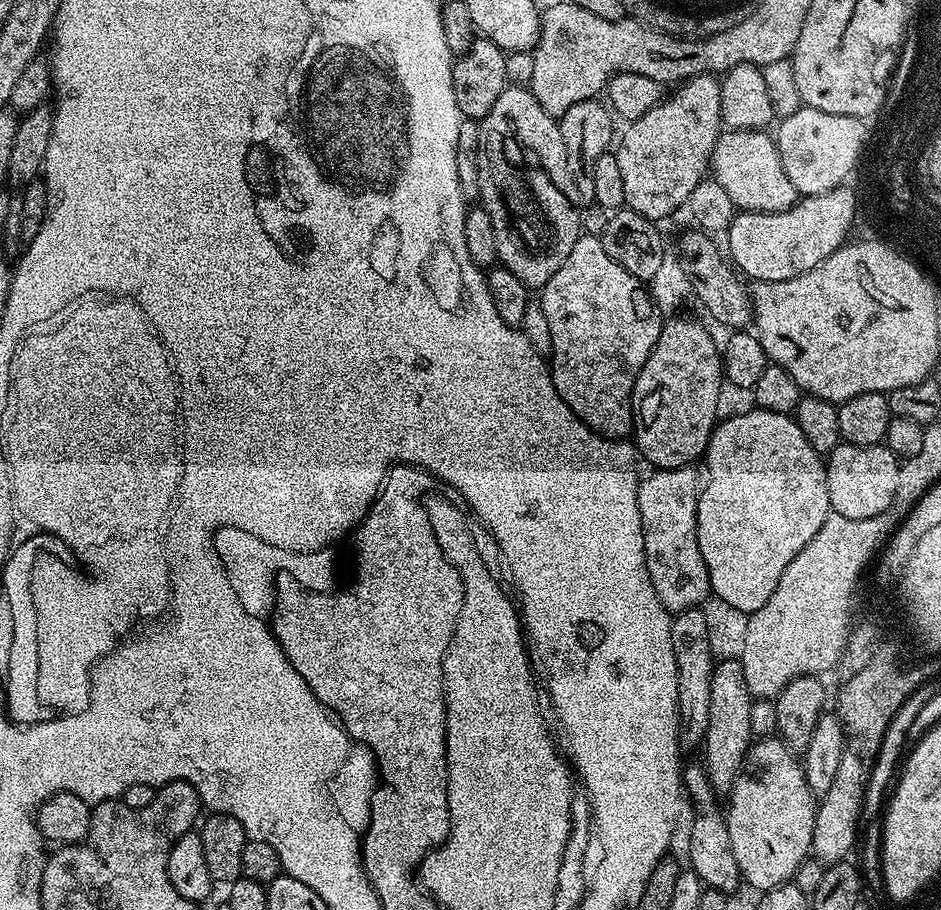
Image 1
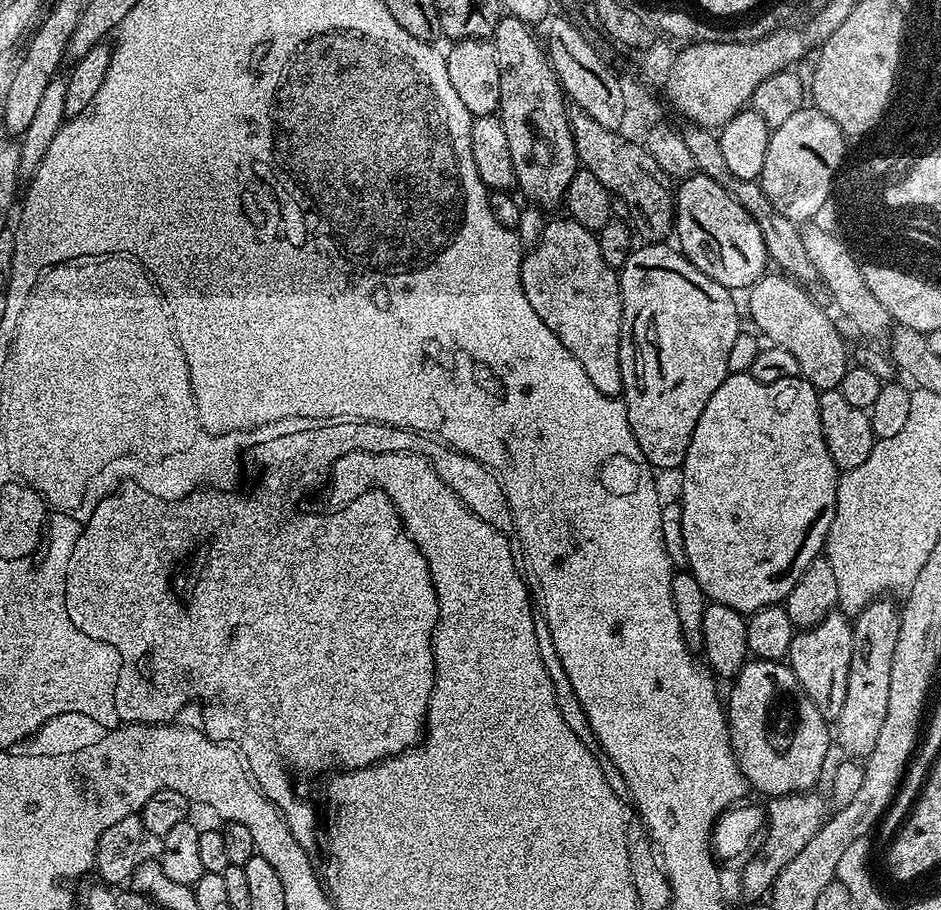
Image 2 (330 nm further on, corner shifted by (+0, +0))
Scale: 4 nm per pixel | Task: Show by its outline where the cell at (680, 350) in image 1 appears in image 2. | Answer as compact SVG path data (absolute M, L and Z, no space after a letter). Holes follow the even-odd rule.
M644 242L642 244L644 245L641 248L640 245L633 247L632 252L626 258L624 267L618 272L620 297L622 298L622 330L620 331L620 369L624 383L622 399L630 418L630 430L634 434L638 446L642 446L642 454L648 459L648 463L656 470L660 470L660 468L679 469L686 458L686 450L690 446L694 426L698 426L698 418L702 418L702 410L706 410L706 402L710 402L710 394L714 394L714 390L718 390L718 386L722 386L724 379L730 375L728 370L730 349L734 346L734 338L738 338L742 331L742 325L740 325L742 312L741 309L740 312L736 309L730 289L714 282L714 278L702 274L702 270L698 270L698 266L690 263L683 252L675 247L667 248L667 243L664 242Z

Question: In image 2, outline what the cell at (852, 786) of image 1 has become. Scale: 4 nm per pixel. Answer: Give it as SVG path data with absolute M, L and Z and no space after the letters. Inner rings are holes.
M881 598L879 600L872 600L863 608L854 618L852 624L852 653L850 654L850 674L846 678L846 702L842 706L842 714L838 714L838 718L834 722L834 740L840 743L840 748L852 758L866 758L870 754L870 750L874 750L874 741L878 739L878 734L882 731L882 721L886 719L886 705L888 695L890 695L890 666L894 659L894 642L898 642L898 626L900 625L900 614L897 605L891 604L891 599Z

